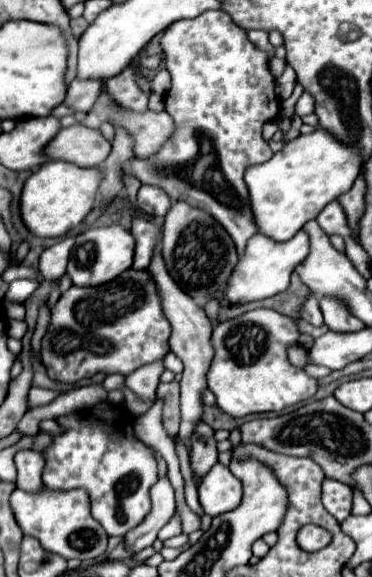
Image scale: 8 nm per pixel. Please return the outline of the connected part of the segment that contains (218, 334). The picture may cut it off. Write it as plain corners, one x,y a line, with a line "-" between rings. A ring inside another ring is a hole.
253,309
235,319
217,323
211,335
215,357
207,373
207,387
213,391
217,407
231,417
245,417
253,413
277,413
289,405
311,399
317,391
317,379
287,359
287,349
299,343
299,337
297,321
273,309

